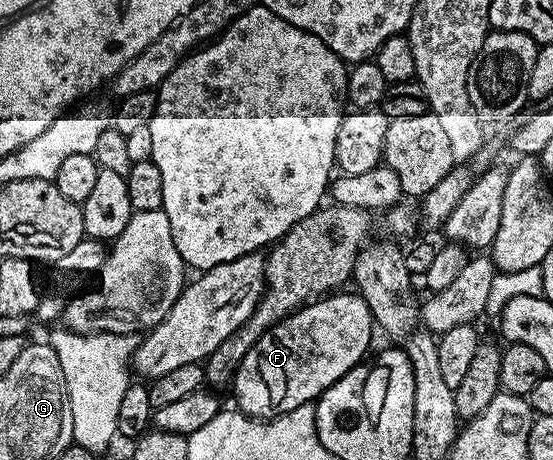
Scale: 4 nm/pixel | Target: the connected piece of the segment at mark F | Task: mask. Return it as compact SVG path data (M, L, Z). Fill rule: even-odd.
M336 291L302 306L246 351L246 359L242 359L230 386L239 412L253 419L286 415L294 407L315 402L342 375L365 360L364 352L372 345L372 312L359 293L344 292L348 291Z

